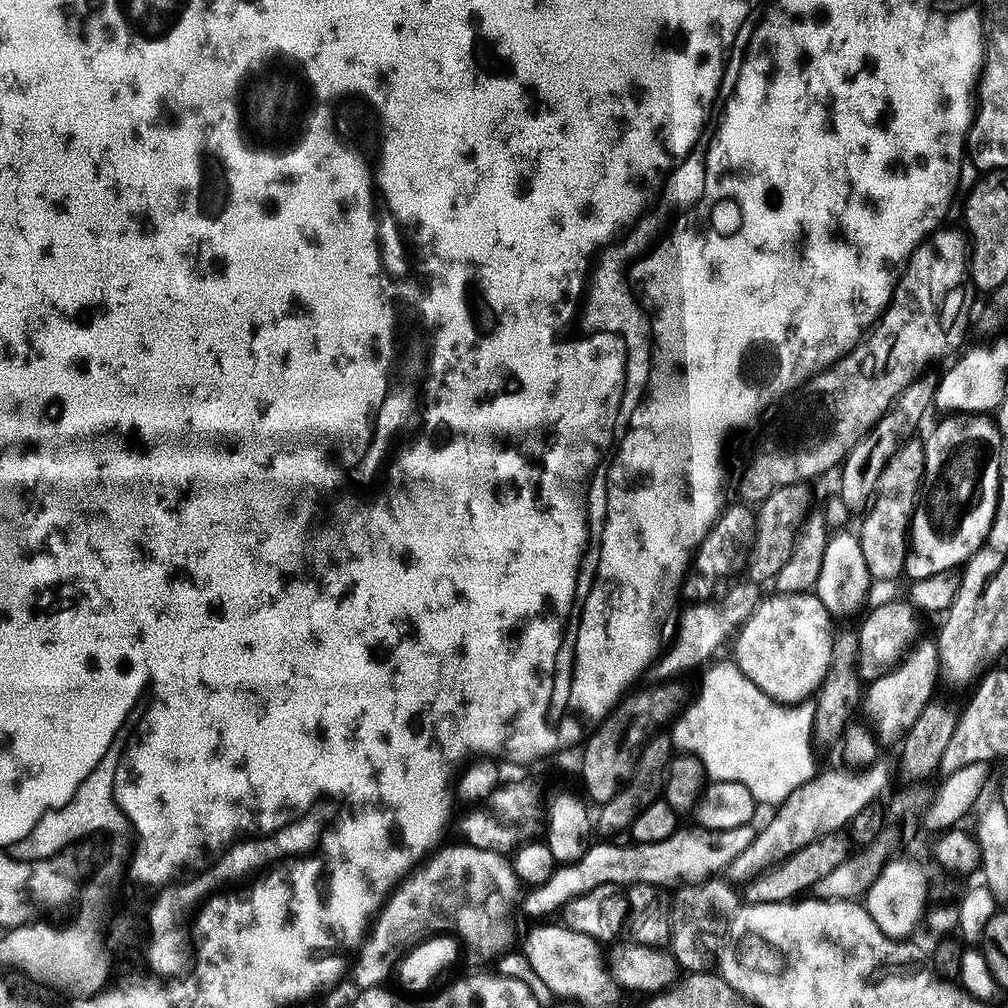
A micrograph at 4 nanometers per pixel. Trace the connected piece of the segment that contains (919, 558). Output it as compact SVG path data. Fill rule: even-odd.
M982 448L980 450L980 466L988 466L988 484L986 484L986 498L982 498L980 506L964 520L964 528L962 534L964 536L956 536L954 542L940 542L934 536L930 536L930 528L928 528L928 514L923 506L917 507L914 515L912 515L912 527L910 529L910 555L906 558L906 566L904 567L904 576L909 581L915 582L917 580L925 580L934 574L942 574L943 572L950 572L959 569L967 560L974 555L979 548L984 545L985 538L990 534L992 528L978 528L978 526L992 526L994 518L996 517L996 507L1000 501L1000 467L996 464L996 456L998 454L1005 454L1006 448ZM990 456L994 456L994 460L990 460ZM968 526L968 528L966 528Z

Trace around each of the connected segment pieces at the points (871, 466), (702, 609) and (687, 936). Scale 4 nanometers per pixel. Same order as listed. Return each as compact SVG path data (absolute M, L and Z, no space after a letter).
M925 374L918 377L910 386L906 386L906 390L902 390L902 394L893 402L888 413L859 440L854 450L850 450L850 454L844 459L838 472L840 475L838 495L852 514L863 513L872 504L884 467L894 458L905 440L917 435L916 424L922 423L928 407L930 409L933 407L937 383L935 375L932 377L932 374Z
M742 580L734 585L722 598L702 600L688 607L682 614L672 646L661 655L658 665L665 676L674 676L682 670L694 667L708 659L727 638L731 639L748 619L749 614L762 599L761 585L757 581Z
M709 878L695 884L684 884L675 889L677 892L676 897L672 900L672 912L670 908L670 953L685 973L703 972L713 967L714 952L712 956L712 947L716 944L716 935L719 932L721 935L722 929L738 907L737 889L731 883L721 880L720 878Z

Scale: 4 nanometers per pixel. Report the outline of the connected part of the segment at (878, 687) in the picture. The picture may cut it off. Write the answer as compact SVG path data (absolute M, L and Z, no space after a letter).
M928 641L919 644L901 659L895 668L885 671L878 677L862 696L862 709L874 723L877 738L884 744L899 741L913 726L921 712L931 701L932 688L938 680L939 656L935 645Z

